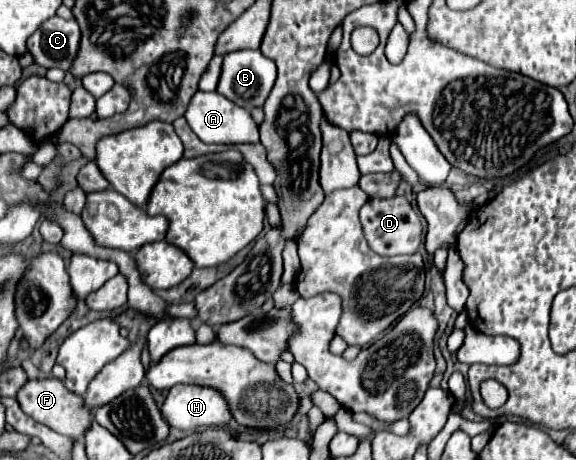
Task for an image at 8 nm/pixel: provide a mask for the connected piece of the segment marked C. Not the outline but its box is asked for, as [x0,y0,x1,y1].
[26,16,80,70]

